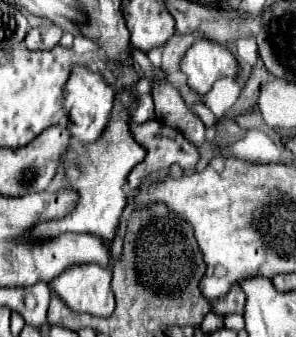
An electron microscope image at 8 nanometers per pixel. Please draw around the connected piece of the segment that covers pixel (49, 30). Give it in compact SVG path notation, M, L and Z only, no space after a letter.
M55 24L51 26L37 26L37 28L31 28L25 36L25 44L27 48L31 50L51 50L59 44L63 36L63 30Z

